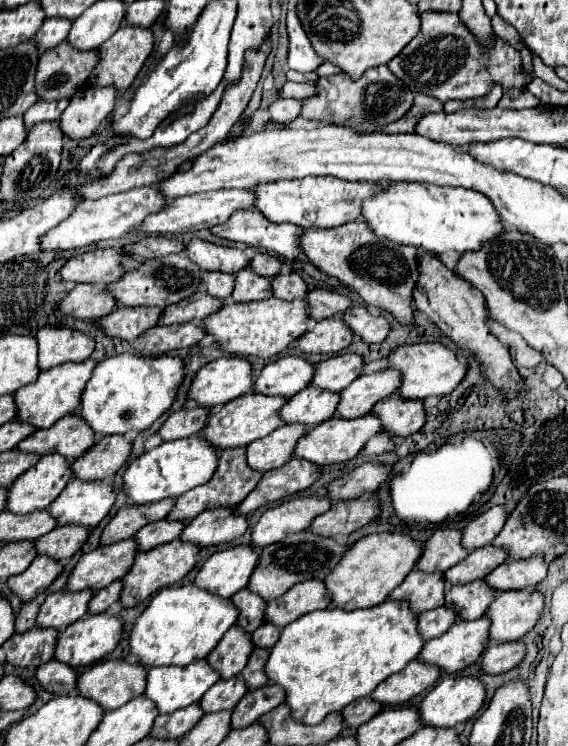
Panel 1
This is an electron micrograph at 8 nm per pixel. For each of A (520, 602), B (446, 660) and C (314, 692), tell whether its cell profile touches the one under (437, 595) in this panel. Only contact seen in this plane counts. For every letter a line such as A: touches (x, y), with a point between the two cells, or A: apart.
A: apart
B: apart
C: touches (406, 602)

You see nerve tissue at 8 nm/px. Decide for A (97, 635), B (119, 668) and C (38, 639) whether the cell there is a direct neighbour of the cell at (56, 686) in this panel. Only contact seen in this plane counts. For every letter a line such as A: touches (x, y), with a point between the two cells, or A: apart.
A: touches (64, 662)
B: touches (76, 683)
C: touches (44, 663)

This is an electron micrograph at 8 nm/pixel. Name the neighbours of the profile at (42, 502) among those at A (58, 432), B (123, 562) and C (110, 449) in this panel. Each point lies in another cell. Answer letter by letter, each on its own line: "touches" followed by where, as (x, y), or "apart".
A: touches (58, 453)
B: apart
C: touches (71, 469)

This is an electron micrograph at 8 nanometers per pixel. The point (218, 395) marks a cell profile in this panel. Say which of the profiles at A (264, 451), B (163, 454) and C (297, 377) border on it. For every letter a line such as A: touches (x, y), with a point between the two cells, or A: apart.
A: apart
B: apart
C: touches (253, 382)

